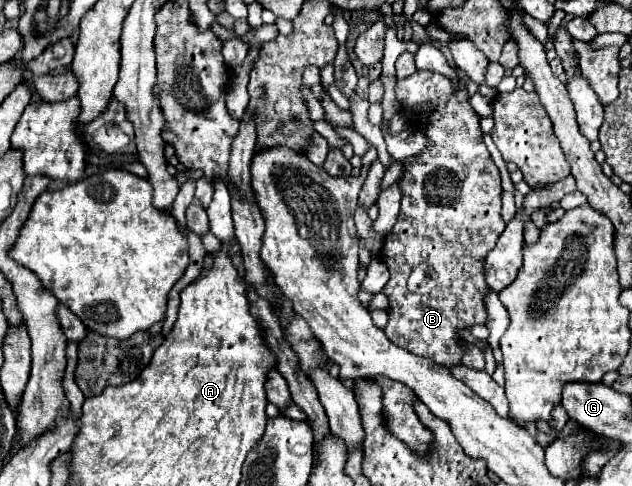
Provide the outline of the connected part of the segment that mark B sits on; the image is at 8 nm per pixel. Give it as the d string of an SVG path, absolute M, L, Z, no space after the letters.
M416 70L406 80L398 80L396 98L402 108L410 108L428 100L432 102L432 108L422 116L428 136L428 150L420 156L404 160L406 170L400 178L400 216L392 232L386 234L384 246L380 250L380 258L390 270L390 280L382 290L390 300L390 320L384 332L394 344L406 346L408 352L428 356L430 360L444 366L452 366L460 364L464 352L464 348L458 344L458 330L486 322L484 294L488 292L488 286L484 282L484 258L496 246L500 234L506 228L500 216L500 172L492 162L486 144L482 142L480 116L470 106L470 96L464 84L460 84L458 94L454 94L452 82L446 76Z

